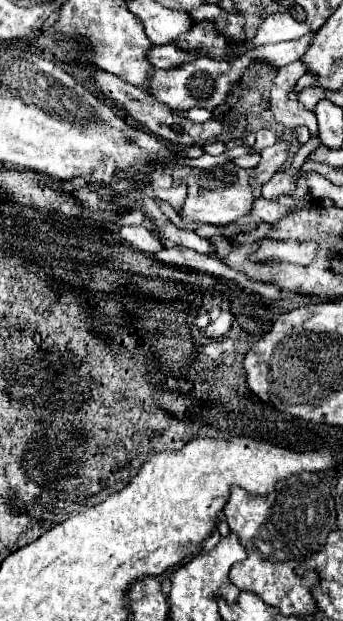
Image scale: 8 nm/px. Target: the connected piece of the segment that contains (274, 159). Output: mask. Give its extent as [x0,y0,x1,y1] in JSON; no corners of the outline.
[253,141,289,185]

